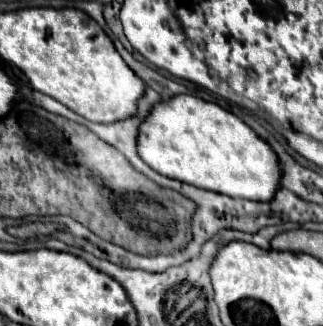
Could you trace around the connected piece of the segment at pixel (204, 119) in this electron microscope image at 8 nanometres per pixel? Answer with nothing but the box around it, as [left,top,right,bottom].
[138,95,282,201]

